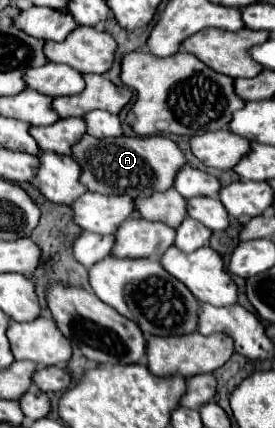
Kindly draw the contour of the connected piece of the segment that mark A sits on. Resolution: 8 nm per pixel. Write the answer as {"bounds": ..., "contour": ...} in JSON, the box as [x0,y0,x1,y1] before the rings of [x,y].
{"bounds":[70,135,186,197],"contour":[[[84,135],[72,149],[70,155],[82,169],[80,183],[88,191],[104,195],[128,195],[128,197],[148,197],[156,191],[166,191],[174,185],[174,173],[186,163],[184,153],[174,141],[164,135],[148,137],[108,137],[96,139]]]}

